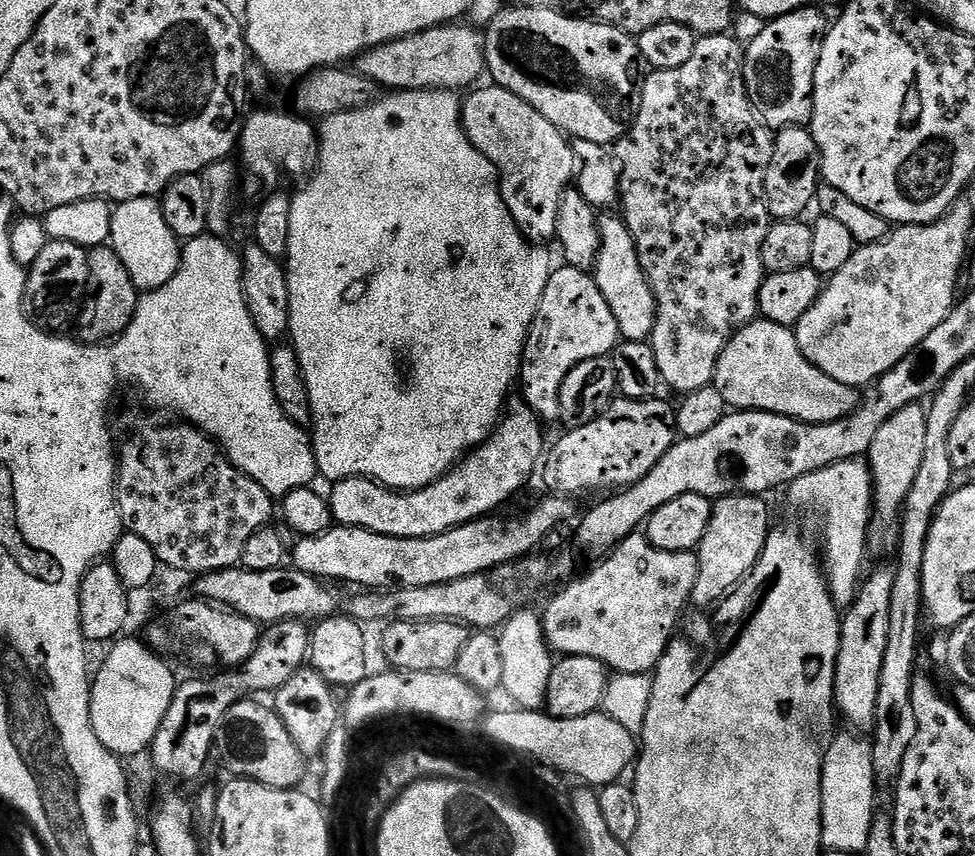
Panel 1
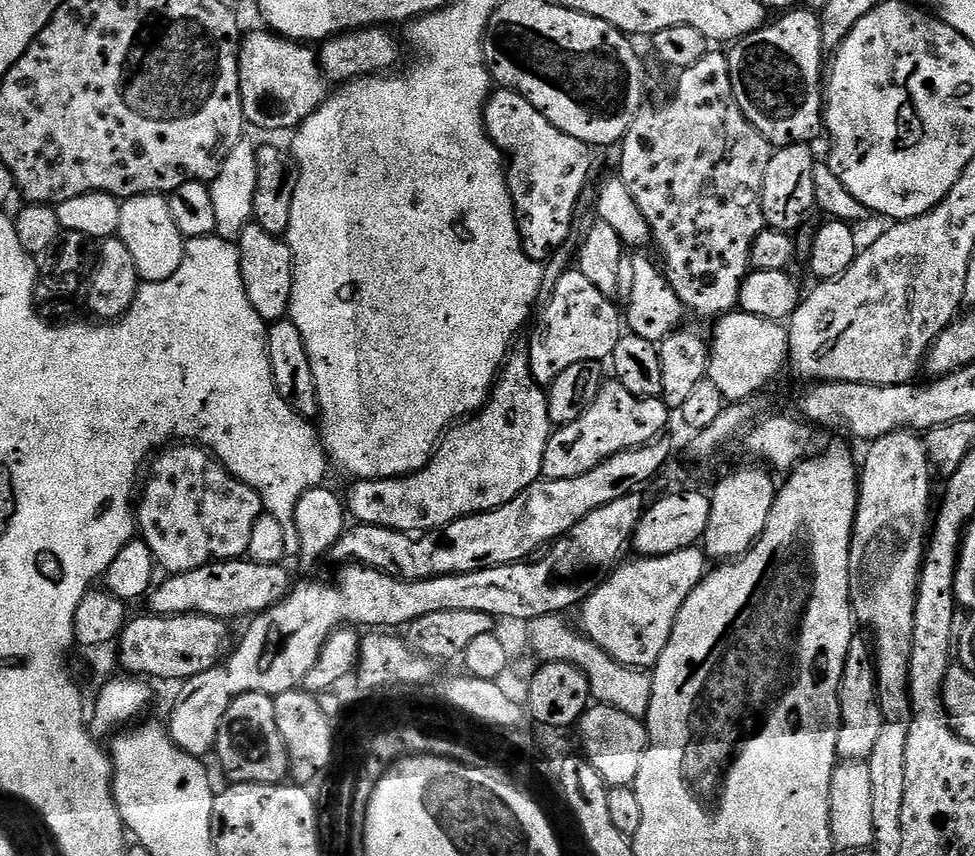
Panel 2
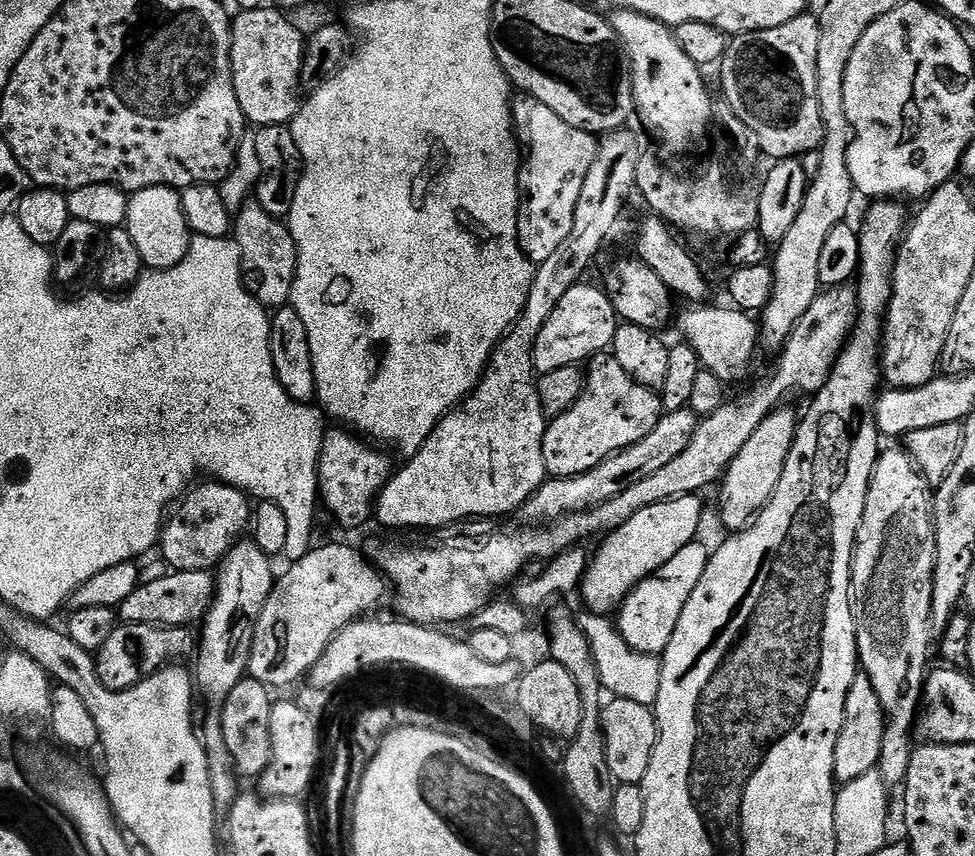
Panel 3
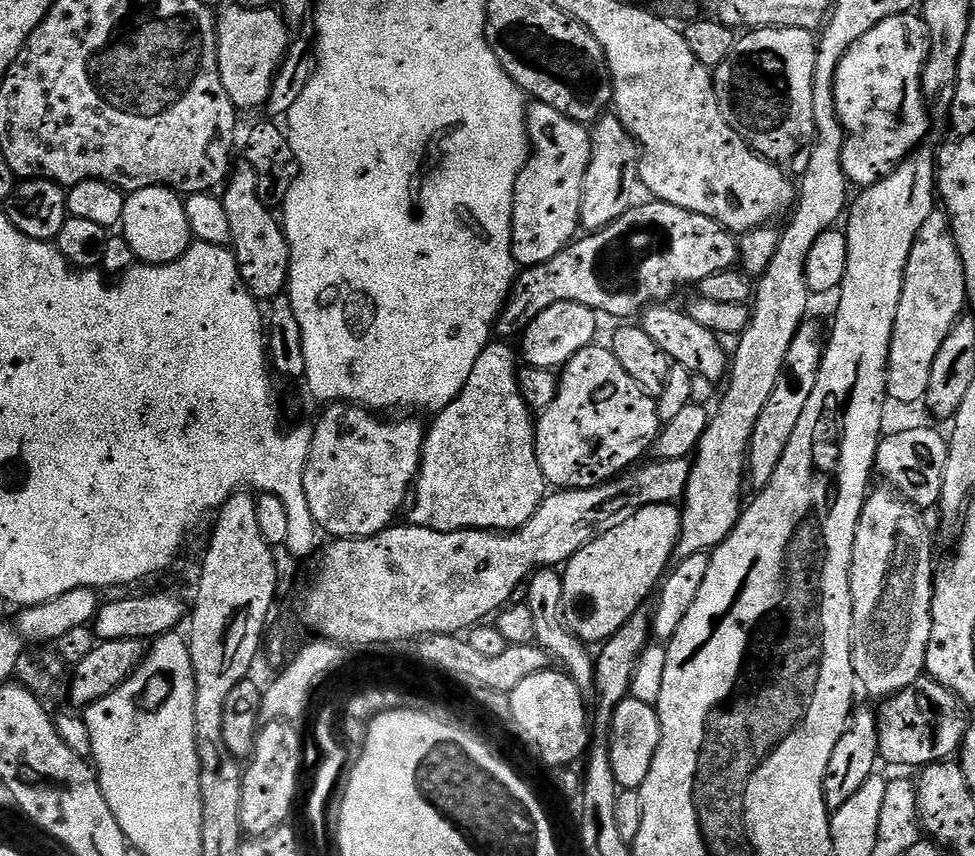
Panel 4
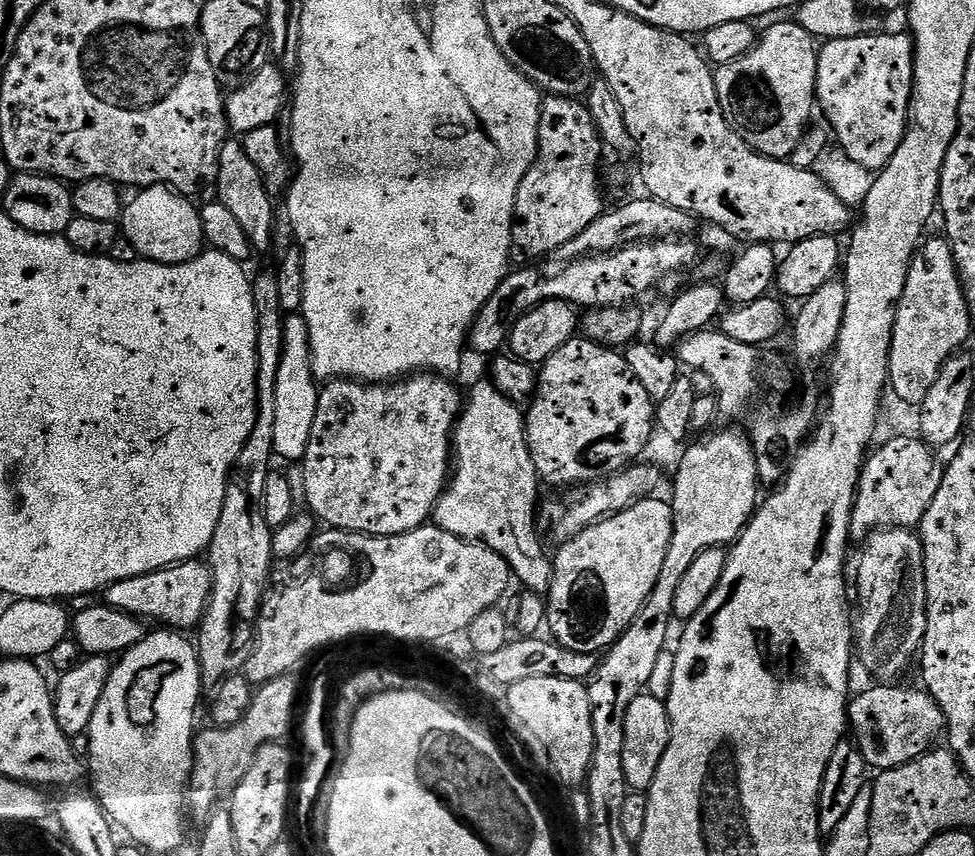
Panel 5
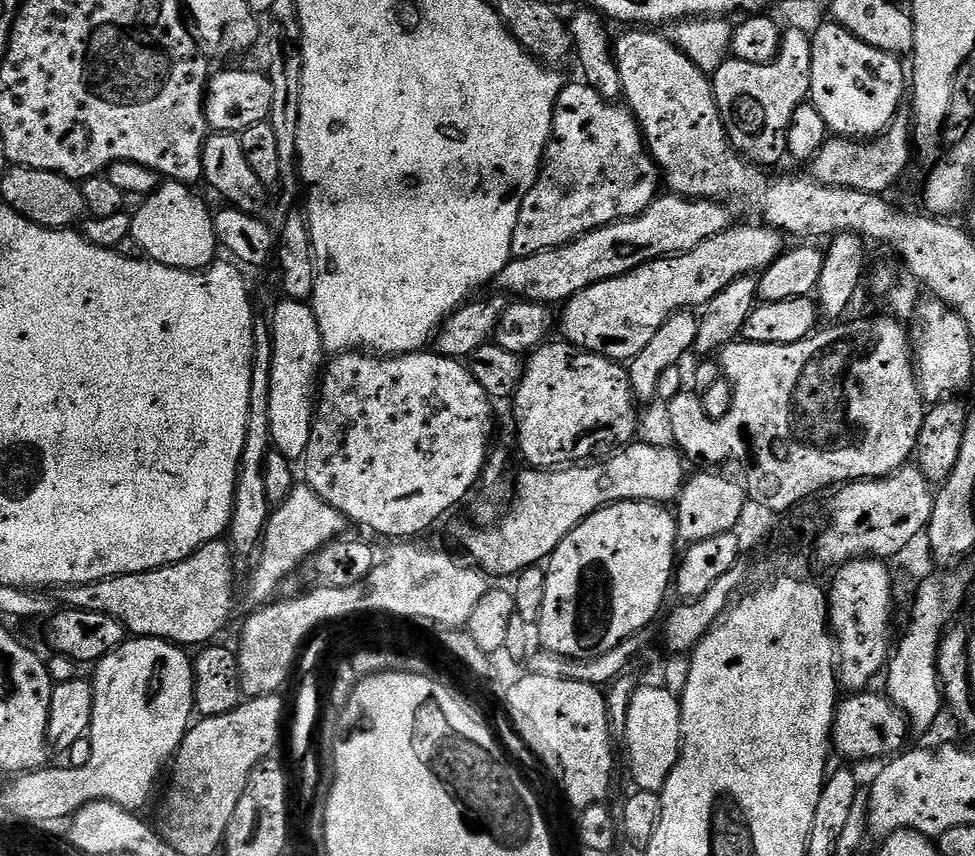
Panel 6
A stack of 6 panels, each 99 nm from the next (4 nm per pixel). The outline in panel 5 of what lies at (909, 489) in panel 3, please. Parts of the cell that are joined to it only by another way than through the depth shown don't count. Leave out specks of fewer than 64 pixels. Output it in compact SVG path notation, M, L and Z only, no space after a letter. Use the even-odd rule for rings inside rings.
M881 528L872 533L867 540L863 541L862 548L864 553L860 556L860 565L856 568L856 588L854 584L854 592L860 595L860 616L854 620L854 652L858 657L858 664L865 668L875 679L880 682L895 681L895 676L900 676L908 668L908 663L917 659L920 645L924 643L924 635L926 634L926 626L928 619L926 618L926 578L924 577L924 551L922 550L922 542L919 535L911 528Z

